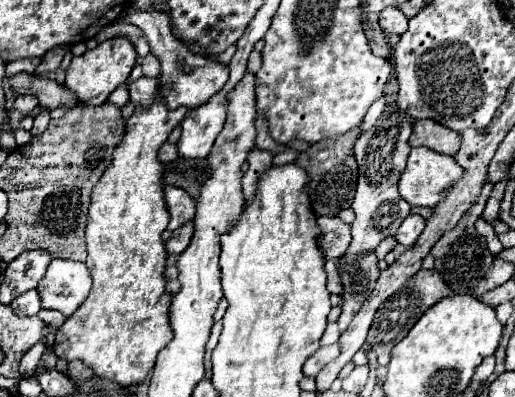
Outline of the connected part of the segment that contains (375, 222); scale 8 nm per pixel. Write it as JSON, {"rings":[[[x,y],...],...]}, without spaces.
{"rings":[[[392,102],[384,108],[378,122],[358,138],[354,154],[360,168],[360,178],[352,202],[356,220],[352,224],[352,244],[348,248],[346,262],[354,262],[360,252],[370,252],[386,236],[396,234],[402,220],[410,214],[410,204],[398,194],[398,180],[402,170],[406,168],[406,158],[412,150],[408,144],[410,134],[412,134],[412,118],[404,116],[396,108],[396,102]]]}

